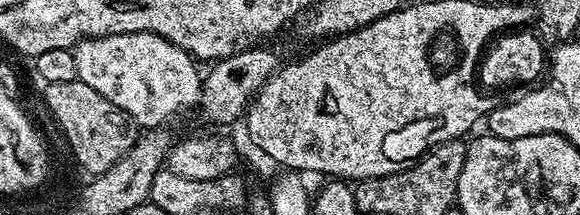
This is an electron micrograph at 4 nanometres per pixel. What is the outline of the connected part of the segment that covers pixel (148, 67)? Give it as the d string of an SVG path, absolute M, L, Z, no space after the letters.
M154 32L83 38L71 51L79 81L90 84L98 96L106 96L110 104L122 108L137 127L163 127L175 114L199 103L202 74L196 71L197 59Z

